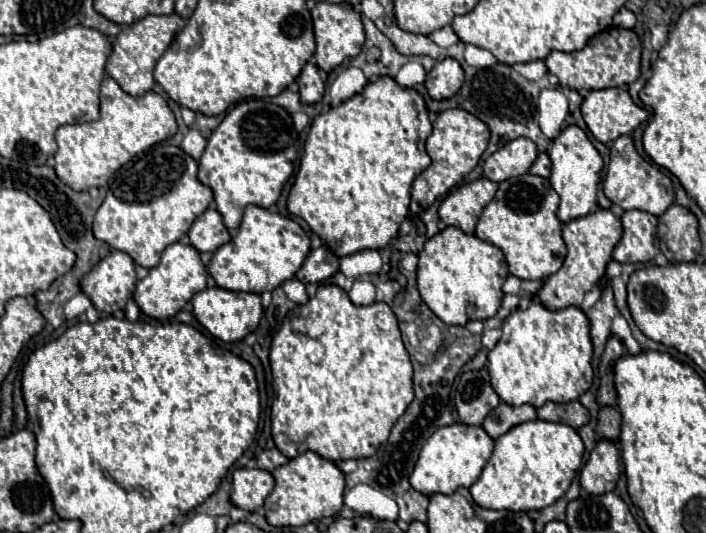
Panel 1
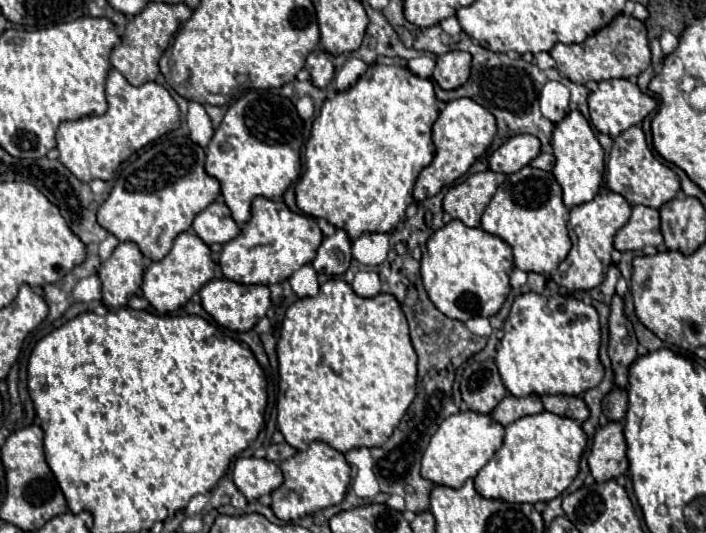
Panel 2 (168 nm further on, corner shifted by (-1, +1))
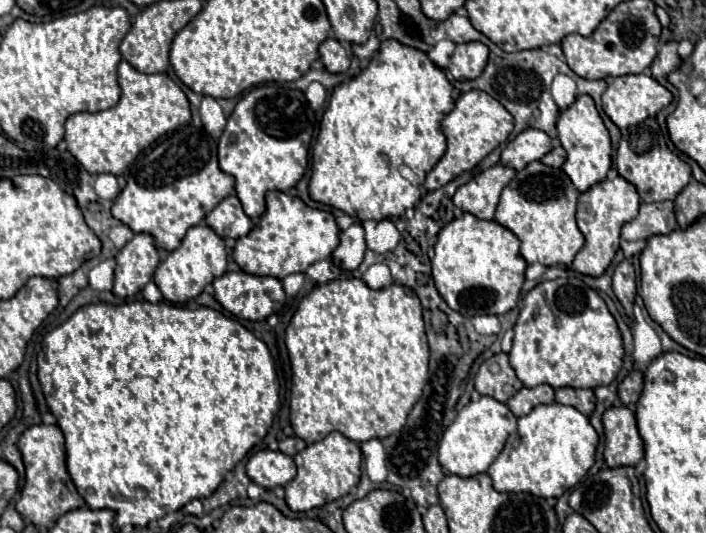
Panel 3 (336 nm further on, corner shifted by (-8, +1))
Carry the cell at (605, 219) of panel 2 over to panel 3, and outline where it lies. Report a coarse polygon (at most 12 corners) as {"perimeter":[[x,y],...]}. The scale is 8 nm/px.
{"perimeter":[[622,177],[578,197],[586,243],[572,269],[600,277],[636,217],[640,195]]}

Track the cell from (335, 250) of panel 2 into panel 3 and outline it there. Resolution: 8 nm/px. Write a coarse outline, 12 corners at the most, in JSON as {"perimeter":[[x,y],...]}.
{"perimeter":[[364,229],[340,231],[332,265],[354,271],[364,259]]}

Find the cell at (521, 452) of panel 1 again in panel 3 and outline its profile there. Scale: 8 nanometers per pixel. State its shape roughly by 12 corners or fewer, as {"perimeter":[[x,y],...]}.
{"perimeter":[[538,405],[488,467],[500,493],[562,497],[594,465],[574,407]]}

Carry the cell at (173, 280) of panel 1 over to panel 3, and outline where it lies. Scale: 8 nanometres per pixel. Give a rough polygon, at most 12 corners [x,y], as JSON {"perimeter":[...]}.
{"perimeter":[[188,229],[156,269],[166,301],[186,303],[226,273],[224,241]]}

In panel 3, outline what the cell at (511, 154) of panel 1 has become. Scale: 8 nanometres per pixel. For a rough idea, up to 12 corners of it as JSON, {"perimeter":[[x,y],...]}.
{"perimeter":[[526,129],[508,141],[500,165],[524,169],[552,149],[550,137]]}

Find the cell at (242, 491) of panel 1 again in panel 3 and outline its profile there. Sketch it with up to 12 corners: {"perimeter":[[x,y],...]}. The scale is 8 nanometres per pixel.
{"perimeter":[[258,451],[246,475],[264,489],[286,485],[296,475],[292,457]]}

